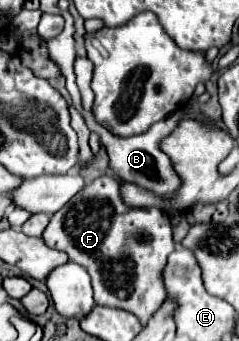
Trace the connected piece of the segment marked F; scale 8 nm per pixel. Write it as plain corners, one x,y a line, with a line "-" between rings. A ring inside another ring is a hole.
109,175
85,185
81,193
61,207
51,217
43,239
49,247
65,251
71,261
87,269
97,305
129,311
147,325
167,297
159,275
163,275
167,255
175,249
169,215
155,207
127,207
119,195
119,183

